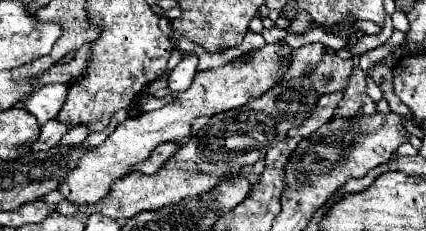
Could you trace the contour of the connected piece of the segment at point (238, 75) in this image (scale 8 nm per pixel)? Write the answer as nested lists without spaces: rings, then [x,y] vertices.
[[[284,40],[274,44],[264,44],[258,50],[246,52],[240,58],[228,62],[222,68],[210,68],[204,72],[198,72],[192,86],[178,94],[178,98],[152,112],[144,112],[136,118],[128,118],[126,122],[118,124],[118,128],[104,140],[104,144],[90,150],[86,156],[80,158],[78,166],[66,176],[64,182],[60,182],[60,192],[64,198],[76,202],[76,204],[94,204],[100,198],[104,198],[110,192],[110,186],[120,180],[120,176],[126,176],[134,170],[136,164],[142,164],[148,160],[152,150],[162,142],[176,142],[186,136],[190,136],[192,122],[200,116],[214,116],[224,110],[240,108],[252,98],[262,96],[266,90],[270,90],[276,80],[280,78],[280,72],[288,68],[288,56],[282,56],[280,50],[284,48]]]

